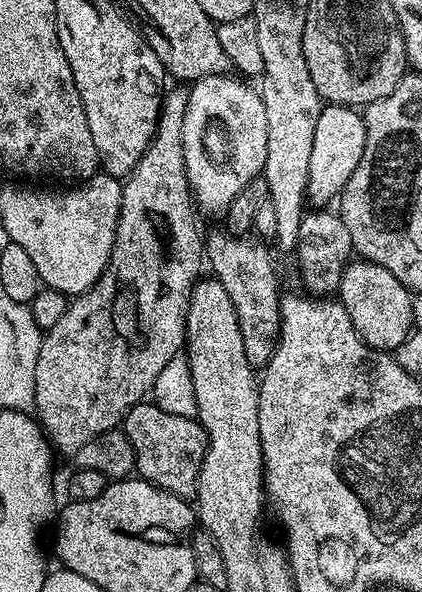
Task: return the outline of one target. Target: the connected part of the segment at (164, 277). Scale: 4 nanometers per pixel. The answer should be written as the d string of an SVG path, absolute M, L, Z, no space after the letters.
M176 87L180 89L169 88L165 92L160 103L160 114L158 115L158 123L156 130L152 136L152 142L146 147L146 151L142 155L142 159L138 159L135 169L128 174L126 180L122 185L122 203L120 204L120 214L118 215L118 223L116 224L116 238L114 239L114 247L112 248L112 257L108 260L108 265L104 269L104 274L99 277L92 286L87 289L85 293L80 294L79 297L71 298L68 302L68 310L66 315L62 315L62 319L58 319L58 323L54 323L54 327L50 327L40 338L40 350L38 351L38 363L34 367L34 416L40 423L41 429L44 430L44 436L48 438L53 450L57 454L65 453L66 458L72 459L77 451L86 446L86 443L94 439L96 436L102 436L106 432L115 430L117 426L123 422L124 417L133 407L141 404L151 394L152 384L158 379L158 374L161 373L162 367L166 367L166 363L170 363L170 359L174 359L185 348L186 345L186 319L188 318L188 304L192 298L192 288L195 287L197 281L201 280L202 273L200 268L205 268L206 265L206 241L202 236L200 237L200 229L196 226L196 213L198 214L197 206L194 204L192 189L188 185L188 176L186 175L186 163L184 162L184 152L182 151L182 119L186 119L186 103L188 102L188 89L184 87Z

